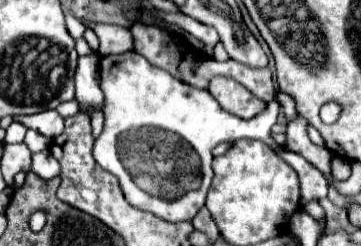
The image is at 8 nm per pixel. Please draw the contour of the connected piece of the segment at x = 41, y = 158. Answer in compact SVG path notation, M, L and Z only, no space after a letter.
M40 151L40 153L32 155L32 171L36 175L42 175L44 179L50 179L50 177L56 177L60 173L60 165L52 157L50 151Z

